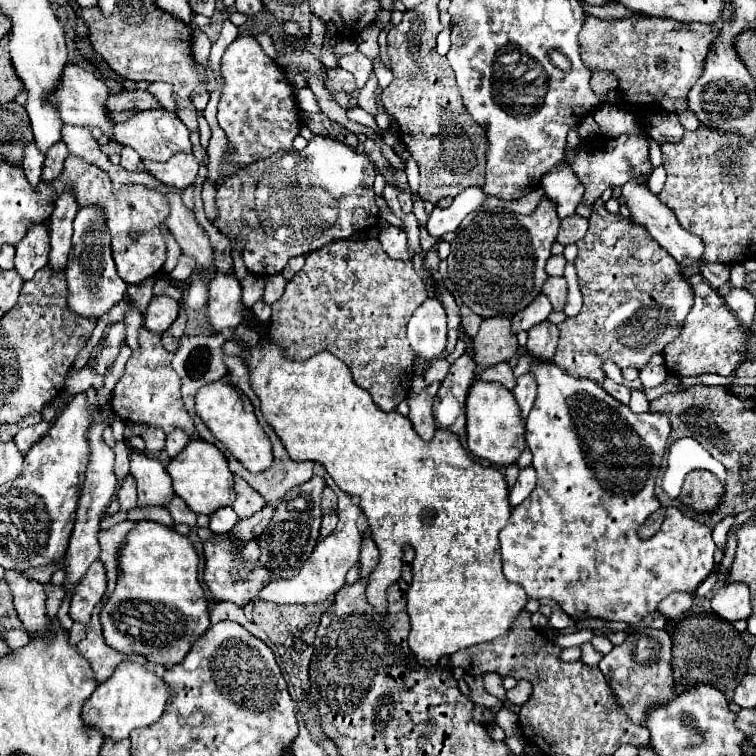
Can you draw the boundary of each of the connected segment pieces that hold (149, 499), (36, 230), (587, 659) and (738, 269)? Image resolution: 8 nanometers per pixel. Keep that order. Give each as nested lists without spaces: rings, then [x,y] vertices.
[[[129,449],[129,457],[131,457],[131,475],[137,481],[137,505],[167,507],[175,491],[171,487],[171,477],[165,465],[133,449]]]
[[[33,225],[27,237],[17,245],[15,271],[23,279],[31,279],[39,269],[47,265],[49,257],[49,231],[45,225]]]
[[[583,643],[581,645],[581,657],[579,657],[579,661],[583,661],[585,665],[597,665],[601,661],[601,657],[603,655],[599,651],[595,651],[591,643]]]
[[[743,263],[731,265],[731,285],[733,287],[743,287],[745,285],[745,267],[743,267]]]

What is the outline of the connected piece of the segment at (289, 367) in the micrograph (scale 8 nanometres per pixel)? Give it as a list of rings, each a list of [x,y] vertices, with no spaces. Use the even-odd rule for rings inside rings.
[[[229,331],[227,339],[235,339],[243,349],[245,349],[245,361],[247,361],[247,369],[249,369],[249,383],[255,391],[255,395],[259,397],[261,401],[261,411],[263,411],[263,417],[265,421],[273,427],[273,431],[277,433],[277,437],[281,439],[281,443],[285,445],[287,449],[287,455],[291,461],[315,461],[315,463],[321,463],[325,467],[325,471],[331,475],[331,479],[337,483],[339,489],[343,489],[345,493],[351,493],[355,497],[359,497],[359,507],[363,509],[367,521],[369,521],[369,529],[371,529],[371,537],[373,541],[377,543],[377,549],[379,549],[379,563],[377,567],[371,571],[369,575],[369,583],[367,583],[367,601],[373,605],[373,609],[383,615],[387,613],[387,587],[391,583],[395,583],[402,573],[402,554],[403,547],[409,545],[415,549],[415,559],[413,559],[413,581],[411,581],[411,587],[409,587],[409,593],[407,593],[407,615],[411,619],[411,633],[409,633],[409,649],[415,657],[415,663],[421,665],[421,667],[433,667],[437,665],[437,661],[445,655],[453,655],[461,649],[467,649],[471,645],[479,645],[479,643],[485,643],[485,641],[493,641],[495,637],[501,637],[509,631],[511,623],[515,621],[515,617],[519,615],[519,611],[525,607],[525,601],[527,601],[527,593],[523,591],[521,585],[517,583],[511,583],[505,579],[503,571],[501,571],[501,553],[499,553],[499,531],[507,525],[509,521],[509,515],[511,515],[511,505],[507,501],[507,483],[503,479],[503,475],[499,473],[497,467],[483,467],[479,465],[465,449],[463,445],[457,441],[455,433],[447,431],[447,429],[437,429],[435,437],[431,441],[423,441],[411,421],[407,417],[403,417],[401,413],[385,413],[385,411],[379,411],[377,405],[373,403],[373,399],[369,397],[369,393],[361,387],[355,385],[353,377],[351,377],[351,371],[347,365],[343,365],[341,359],[337,359],[335,355],[323,351],[323,353],[315,353],[313,357],[305,359],[305,361],[293,361],[289,357],[283,355],[283,349],[273,343],[269,337],[259,337],[257,345],[253,347],[247,347],[245,341],[241,341],[241,337],[235,337],[233,331]]]

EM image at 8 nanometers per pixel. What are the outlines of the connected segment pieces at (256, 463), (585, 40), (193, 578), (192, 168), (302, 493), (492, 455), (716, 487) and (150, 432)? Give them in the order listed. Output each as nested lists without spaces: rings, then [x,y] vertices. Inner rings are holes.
[[[213,381],[203,385],[195,395],[195,413],[205,421],[207,429],[219,439],[225,449],[251,473],[259,473],[271,465],[271,443],[263,433],[257,417],[253,413],[251,401],[235,387],[223,381]]]
[[[587,17],[583,29],[579,31],[579,55],[585,67],[593,71],[607,71],[617,77],[621,91],[621,107],[629,113],[637,113],[637,119],[645,119],[645,115],[663,111],[661,97],[685,99],[695,81],[701,77],[705,67],[707,49],[715,39],[715,31],[705,23],[679,23],[673,19],[661,17],[631,17],[631,19],[613,19],[603,21],[597,17]],[[659,61],[665,63],[665,69],[659,67]]]
[[[157,521],[135,523],[133,529],[127,533],[123,545],[119,547],[117,587],[99,613],[105,643],[121,653],[141,653],[147,661],[165,667],[183,661],[183,657],[189,653],[199,635],[203,635],[203,631],[207,631],[207,627],[211,625],[209,603],[197,577],[197,565],[199,557],[187,537]]]
[[[175,153],[171,161],[165,163],[141,161],[141,165],[157,180],[178,189],[190,186],[197,177],[199,169],[199,161],[193,157],[193,153]]]
[[[313,477],[311,481],[297,485],[295,489],[289,489],[283,497],[283,501],[277,505],[271,523],[263,529],[263,533],[257,537],[261,557],[259,565],[271,571],[275,579],[291,579],[299,573],[301,565],[309,559],[313,553],[317,539],[319,539],[319,525],[321,525],[321,491],[325,487],[325,481],[321,477]]]
[[[475,381],[467,397],[467,443],[473,455],[487,459],[491,465],[517,463],[525,449],[525,423],[519,413],[519,405],[509,389],[501,383]]]
[[[695,471],[687,477],[679,499],[683,505],[707,513],[719,505],[719,497],[723,497],[723,483],[707,471]]]
[[[149,427],[149,429],[141,435],[141,439],[145,441],[147,451],[151,451],[151,453],[159,453],[159,451],[163,451],[163,445],[165,445],[165,433],[163,433],[161,429]]]

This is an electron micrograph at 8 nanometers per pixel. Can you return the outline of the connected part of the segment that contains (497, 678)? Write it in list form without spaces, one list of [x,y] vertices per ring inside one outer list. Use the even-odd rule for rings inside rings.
[[[487,673],[485,677],[485,689],[487,689],[487,693],[491,693],[491,695],[495,695],[497,699],[505,699],[505,689],[503,689],[503,685],[501,685],[501,675],[499,673]]]

